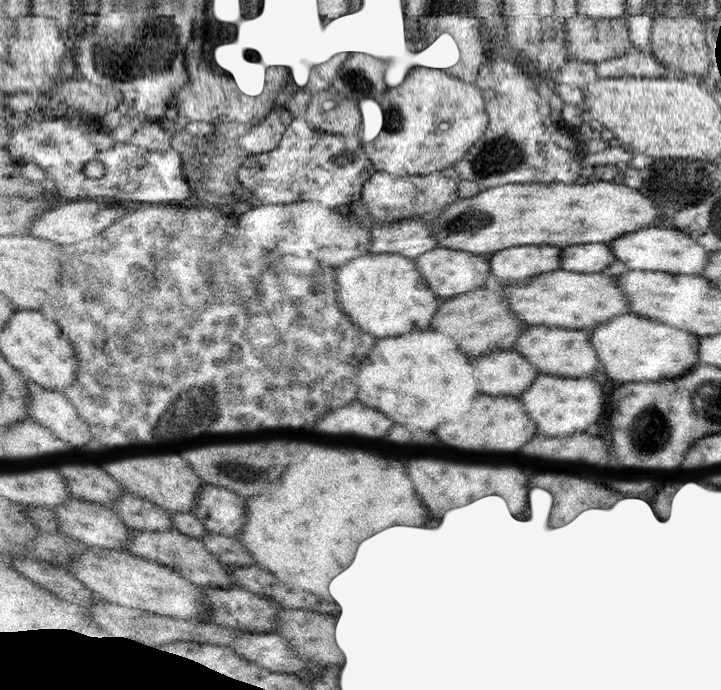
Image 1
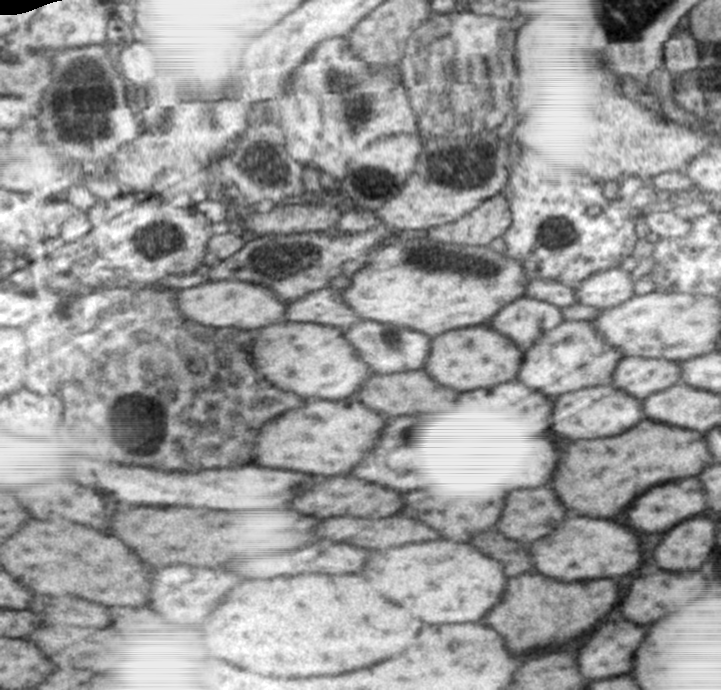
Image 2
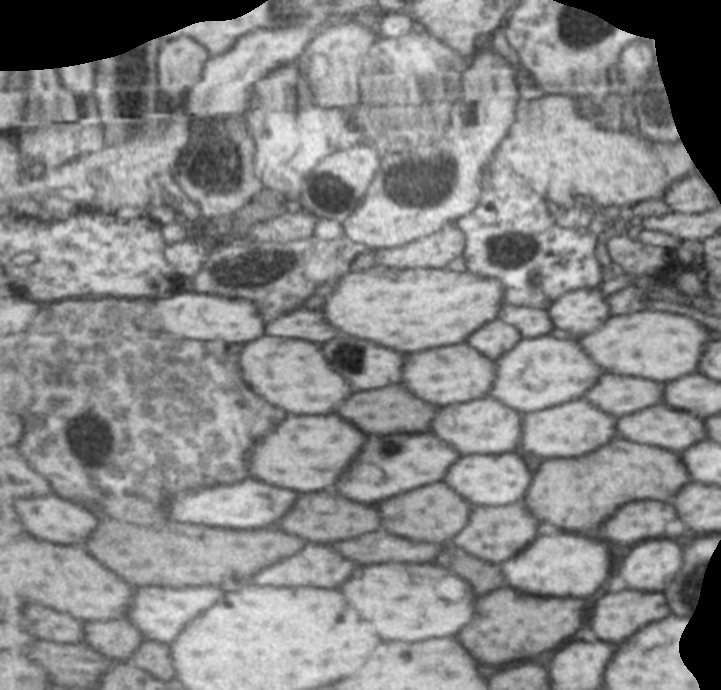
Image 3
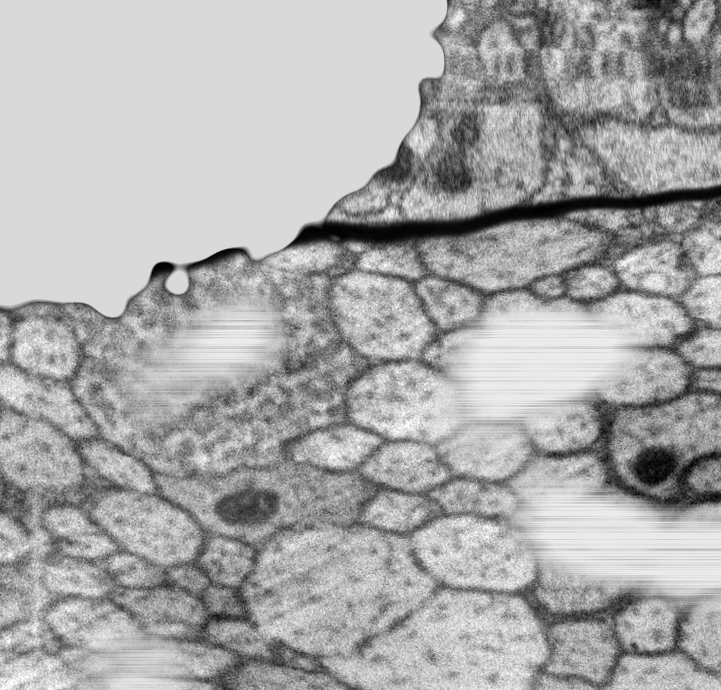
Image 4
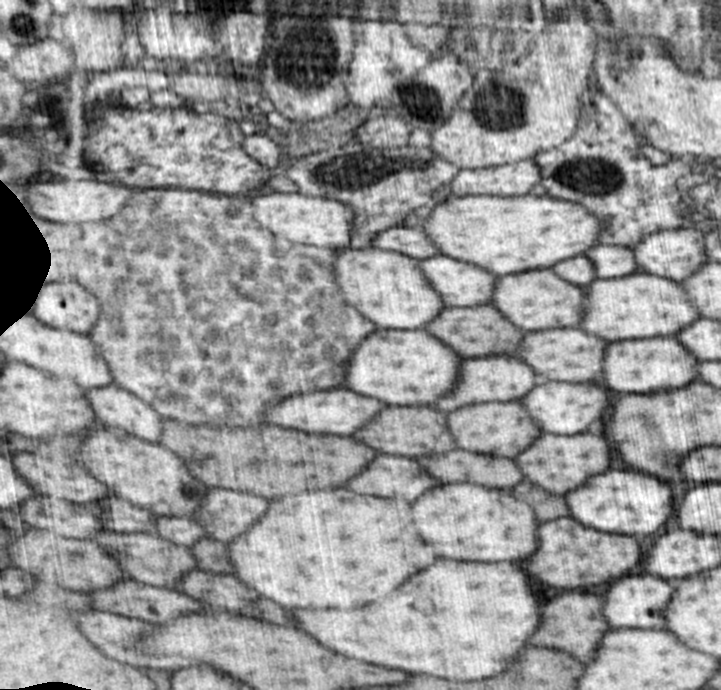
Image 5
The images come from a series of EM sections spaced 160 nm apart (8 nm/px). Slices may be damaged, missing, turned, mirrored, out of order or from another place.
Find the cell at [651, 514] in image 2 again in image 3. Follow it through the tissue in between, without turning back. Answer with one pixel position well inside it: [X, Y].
[634, 521]

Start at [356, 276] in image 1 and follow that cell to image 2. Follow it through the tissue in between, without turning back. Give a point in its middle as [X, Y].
[315, 361]

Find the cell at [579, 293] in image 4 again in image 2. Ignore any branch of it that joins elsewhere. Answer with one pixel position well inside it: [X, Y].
[561, 294]

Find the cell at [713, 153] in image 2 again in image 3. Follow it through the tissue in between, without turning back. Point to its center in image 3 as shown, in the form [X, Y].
[692, 195]

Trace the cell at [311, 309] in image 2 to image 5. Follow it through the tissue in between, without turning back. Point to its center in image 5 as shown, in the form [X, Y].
[416, 243]

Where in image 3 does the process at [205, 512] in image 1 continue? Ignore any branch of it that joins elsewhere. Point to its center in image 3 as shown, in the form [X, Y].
[161, 614]

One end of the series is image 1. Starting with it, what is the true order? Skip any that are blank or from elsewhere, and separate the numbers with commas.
1, 4, 5, 3, 2

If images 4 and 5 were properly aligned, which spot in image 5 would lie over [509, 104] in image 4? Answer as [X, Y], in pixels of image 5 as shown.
[548, 52]

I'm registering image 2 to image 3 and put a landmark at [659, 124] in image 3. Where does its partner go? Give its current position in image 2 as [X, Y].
[700, 99]

